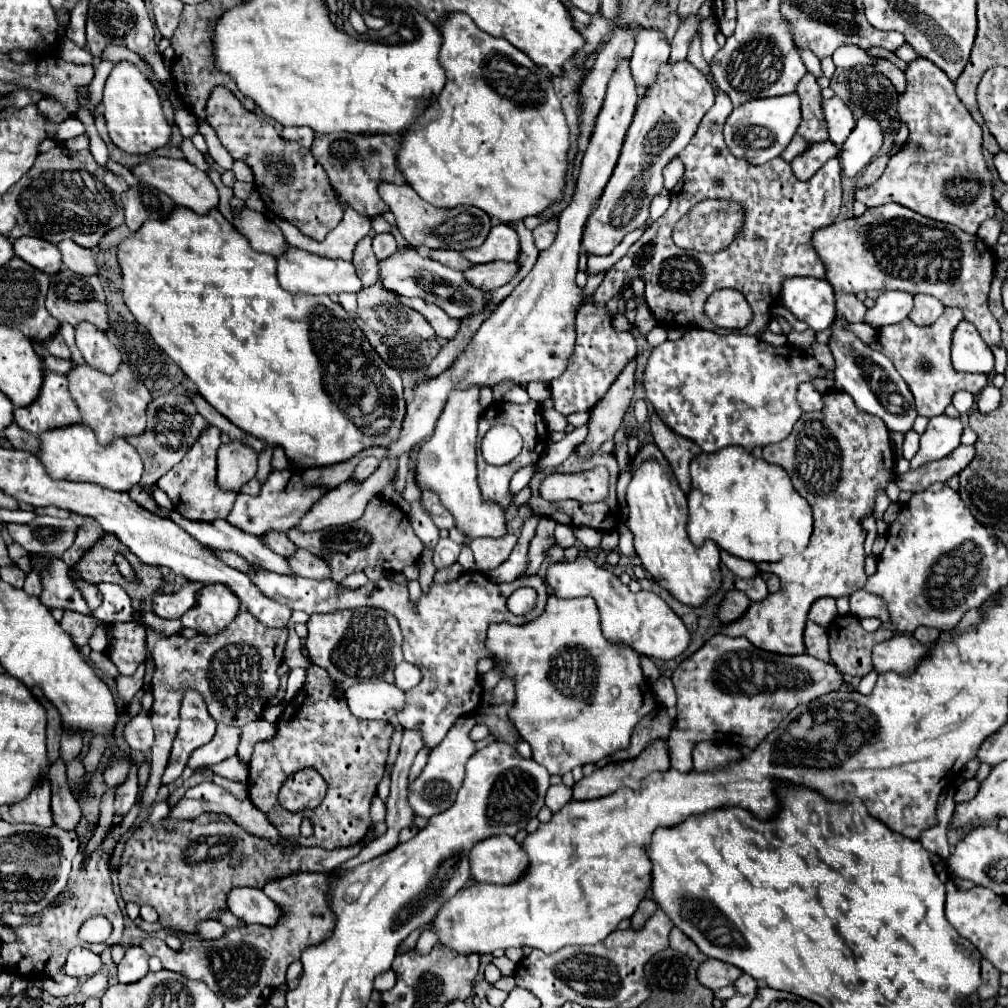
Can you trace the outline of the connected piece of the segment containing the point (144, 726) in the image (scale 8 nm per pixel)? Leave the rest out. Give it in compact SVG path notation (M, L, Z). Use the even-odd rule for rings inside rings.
M141 710L125 728L123 728L123 738L129 744L131 750L137 752L149 752L153 746L153 728L151 728L151 718L145 710Z

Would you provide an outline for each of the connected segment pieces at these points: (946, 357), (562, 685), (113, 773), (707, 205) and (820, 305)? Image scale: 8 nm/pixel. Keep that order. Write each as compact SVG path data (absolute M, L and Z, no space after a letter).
M945 308L945 312L929 326L917 326L909 322L909 318L905 318L899 324L885 326L879 330L877 342L881 344L881 354L885 354L893 362L895 370L903 376L905 384L913 392L919 416L933 418L937 414L943 414L943 410L951 404L951 398L957 390L977 394L987 386L985 374L957 372L951 364L951 336L961 320L963 320L961 310Z
M549 596L545 612L533 622L523 626L491 624L485 644L493 652L493 658L505 664L503 676L515 678L517 698L509 710L509 718L517 726L519 736L529 742L533 760L545 766L549 774L563 776L575 766L599 762L617 750L625 750L635 724L657 706L651 686L641 672L641 662L637 662L639 654L605 640L593 598Z
M129 756L115 758L113 764L111 764L111 768L107 768L107 770L103 772L103 776L105 776L105 784L107 784L109 788L119 786L119 784L125 780L125 774L127 774L127 770L129 770L131 764L133 764L133 760L131 760Z
M705 200L693 206L673 230L673 242L679 248L689 248L697 252L721 252L725 250L743 230L745 222L745 208L735 200Z
M789 278L783 282L783 304L815 332L827 330L835 318L835 294L827 280Z

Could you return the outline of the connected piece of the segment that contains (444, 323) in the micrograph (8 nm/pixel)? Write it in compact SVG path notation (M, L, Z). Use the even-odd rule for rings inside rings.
M401 298L401 302L405 302L407 306L411 306L417 312L421 312L427 318L427 322L433 326L433 330L439 338L453 340L457 336L461 322L447 316L439 306L433 306L431 302L425 302L421 298Z

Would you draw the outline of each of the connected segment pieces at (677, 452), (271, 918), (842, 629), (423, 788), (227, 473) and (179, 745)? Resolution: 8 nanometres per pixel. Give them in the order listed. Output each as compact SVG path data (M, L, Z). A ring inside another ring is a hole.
M655 412L649 418L649 426L651 426L651 434L655 438L657 448L663 452L663 456L667 458L667 462L673 468L673 474L681 486L681 490L685 494L689 494L691 488L691 476L689 476L689 464L691 460L695 460L701 452L697 446L693 446L693 442L689 442L687 438L677 438L677 434L673 434L657 416Z
M257 888L231 890L229 910L247 924L263 926L275 926L283 916L283 908L277 902L273 902L263 890Z
M851 614L837 616L831 622L827 634L835 666L845 676L857 676L857 678L863 678L873 670L871 648L893 636L893 632L885 626L881 626L877 632L865 632L859 624L859 618Z
M461 718L461 722L457 722L457 726L449 730L445 740L429 754L427 766L423 768L421 776L409 786L409 806L413 808L415 816L431 818L453 806L455 796L465 778L465 764L475 754L475 742L469 738L469 730L473 726L475 726L473 718Z
M229 442L217 454L217 486L227 492L241 492L241 486L255 478L257 454L241 442Z
M187 690L181 702L179 732L173 742L169 764L161 778L161 786L173 784L185 770L191 752L211 742L213 736L215 736L215 722L207 712L203 696L197 690Z

